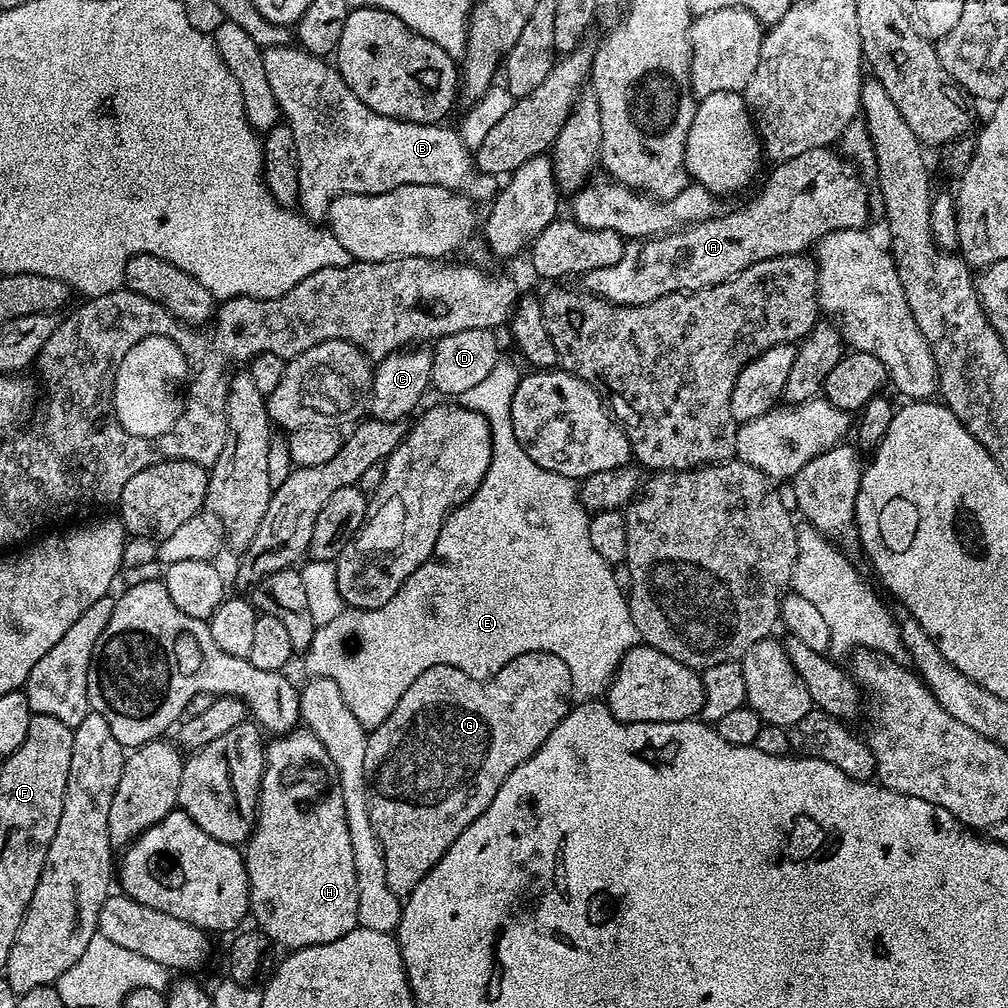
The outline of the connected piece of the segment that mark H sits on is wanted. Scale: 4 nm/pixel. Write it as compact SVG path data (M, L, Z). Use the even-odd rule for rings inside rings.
M300 731L277 735L276 741L267 745L256 829L246 845L251 915L256 915L260 932L277 945L285 944L288 950L334 942L334 938L350 934L360 922L354 846L350 846L340 775L320 739L312 731Z

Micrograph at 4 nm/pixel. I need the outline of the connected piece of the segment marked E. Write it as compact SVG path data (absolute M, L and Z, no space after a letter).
M497 362L494 370L478 382L472 391L464 393L462 400L467 407L472 408L475 412L480 412L487 418L488 424L492 427L492 461L486 470L486 478L478 486L478 490L471 496L466 503L461 504L459 508L453 508L452 513L448 515L448 521L442 526L438 534L438 542L426 562L406 578L406 582L385 604L379 608L353 608L347 609L352 616L352 652L310 652L307 657L308 664L313 669L315 675L328 676L338 682L338 688L342 690L342 696L354 710L355 717L362 722L366 730L371 730L382 726L386 718L398 706L398 702L406 690L430 666L435 664L452 664L455 668L461 668L466 674L470 674L479 680L489 680L498 670L502 670L514 658L518 658L527 652L549 652L566 662L566 666L572 675L572 683L577 689L580 688L592 698L599 697L612 683L613 675L620 666L621 660L631 648L637 643L638 633L634 622L632 621L632 612L628 609L628 598L625 589L620 589L620 584L616 581L613 565L605 561L597 550L591 546L590 540L590 512L585 508L581 493L577 485L569 480L566 476L560 476L557 472L546 470L526 454L524 445L518 442L514 434L512 425L512 399L514 390L518 386L522 375L521 369L518 370L512 364Z

